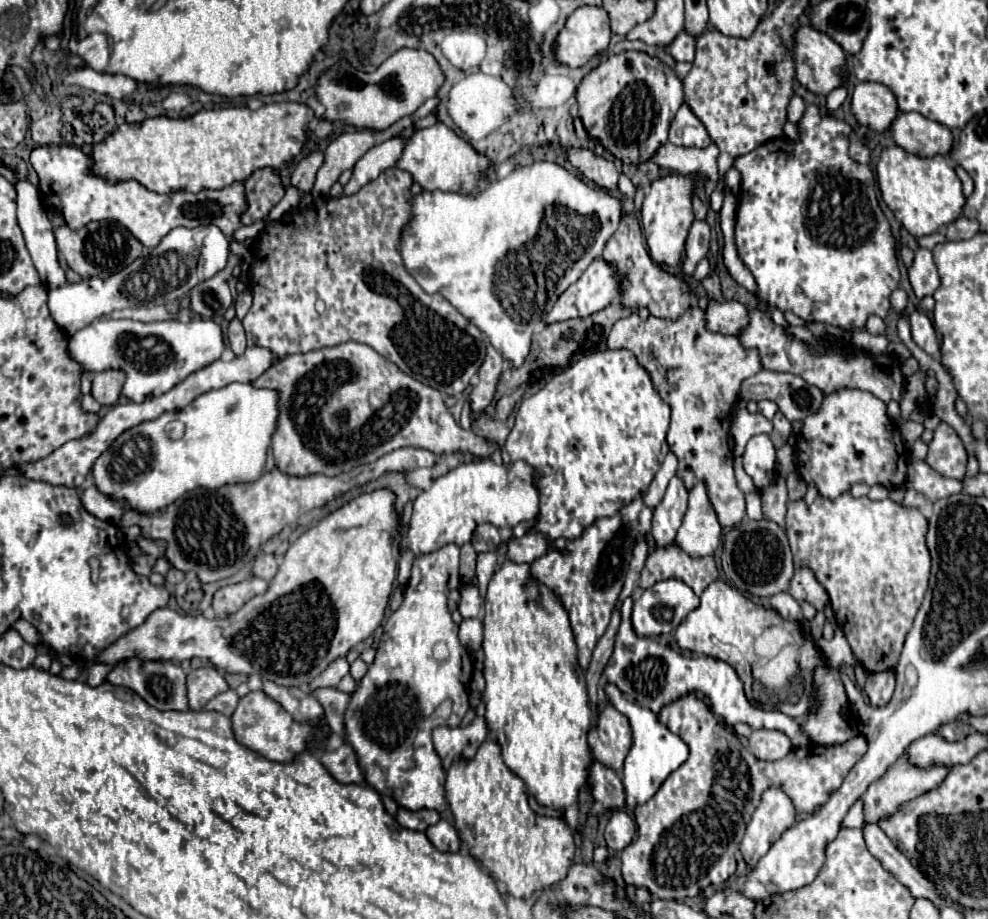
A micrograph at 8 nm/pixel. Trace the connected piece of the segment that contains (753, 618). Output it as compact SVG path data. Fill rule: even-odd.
M714 581L700 595L700 605L686 617L684 623L678 625L678 629L674 631L674 639L680 649L688 649L700 655L704 653L704 655L718 657L732 663L738 675L742 677L742 681L746 683L746 695L752 697L752 671L744 669L742 663L746 665L752 659L752 641L764 631L764 627L770 627L776 623L784 625L784 621L778 617L776 611L754 605L738 589L734 589L724 581ZM720 643L732 645L734 651L720 651Z

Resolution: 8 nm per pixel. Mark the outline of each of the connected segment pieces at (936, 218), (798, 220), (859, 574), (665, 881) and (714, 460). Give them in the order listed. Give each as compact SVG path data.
M892 145L882 149L880 161L876 165L876 175L884 203L914 237L936 233L942 225L948 225L962 215L966 201L962 195L962 183L954 169L948 165L948 159L942 155L924 159L906 153L898 145Z
M816 103L806 105L806 111L804 111L802 119L796 123L796 127L800 131L798 141L778 137L778 139L766 141L764 145L756 147L752 153L740 155L734 161L734 167L742 175L740 195L738 195L738 209L736 209L736 247L738 247L738 255L756 279L758 297L764 299L770 307L776 307L780 311L792 311L798 317L806 319L806 321L822 321L822 323L830 323L830 325L854 331L854 329L864 327L868 315L878 315L882 319L888 315L888 309L890 309L888 297L900 283L896 241L892 237L890 223L888 223L886 215L882 213L882 209L878 205L876 189L874 189L874 175L870 171L870 165L860 165L860 163L852 161L852 157L848 155L848 135L852 133L852 127L846 121L836 119L834 115L822 111Z
M848 491L836 499L818 495L812 505L806 505L804 499L788 501L786 535L794 553L794 567L812 569L818 583L828 591L836 623L844 631L856 659L870 673L886 671L898 663L904 639L912 629L912 621L922 605L930 577L926 529L928 521L918 509L908 509L906 505L892 499L856 499Z
M694 693L680 697L678 701L663 707L658 718L688 745L690 757L680 769L676 769L664 781L664 785L650 801L634 809L638 835L622 851L620 861L622 861L622 877L626 883L646 887L660 899L696 897L706 887L720 889L724 881L730 875L734 875L736 871L734 853L738 851L746 825L750 823L750 817L758 807L760 797L766 789L780 787L792 799L800 817L810 815L816 811L816 807L828 801L828 797L842 785L848 771L866 753L866 739L862 735L856 735L852 737L852 741L846 741L844 745L796 747L788 753L786 761L760 761L760 759L754 761L754 755L748 749L744 749L736 733L724 721L716 719L710 707Z
M700 307L688 309L676 321L658 317L642 321L636 313L616 321L608 335L608 349L634 347L644 347L642 353L636 355L642 365L650 359L666 377L664 389L658 389L658 393L672 407L668 445L678 457L678 475L686 489L692 489L698 481L706 481L708 497L716 509L720 525L734 527L744 519L746 503L732 469L734 457L728 443L730 417L738 403L742 381L762 369L758 349L744 349L736 335L712 333L704 325L704 311Z

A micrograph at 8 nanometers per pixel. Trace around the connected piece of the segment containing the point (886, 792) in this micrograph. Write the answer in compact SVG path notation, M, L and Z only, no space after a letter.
M902 753L900 759L894 761L894 765L888 767L888 771L878 779L874 781L868 791L862 795L864 799L864 821L872 821L872 823L878 823L882 817L888 817L892 813L898 811L898 807L930 789L936 789L936 785L940 785L946 775L948 775L950 767L946 765L930 765L928 769L920 769L916 765L908 765L908 755Z

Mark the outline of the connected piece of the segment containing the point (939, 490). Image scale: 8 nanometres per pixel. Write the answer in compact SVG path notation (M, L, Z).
M910 461L904 485L908 489L922 491L928 501L938 501L962 491L962 481L952 477L940 477L940 473L936 473L926 461Z

